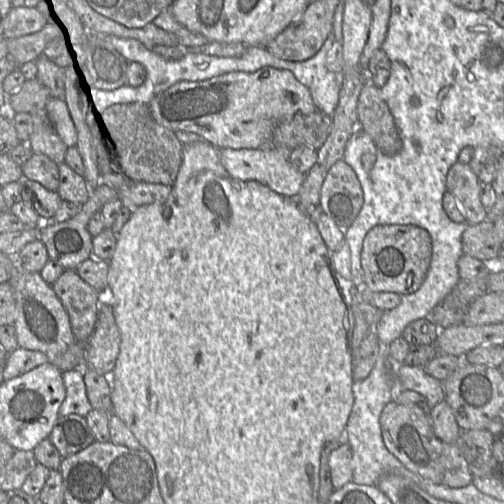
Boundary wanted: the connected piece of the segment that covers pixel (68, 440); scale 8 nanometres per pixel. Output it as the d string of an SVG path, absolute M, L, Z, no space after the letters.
M78 414L59 416L48 439L62 459L87 448L95 441L86 418Z

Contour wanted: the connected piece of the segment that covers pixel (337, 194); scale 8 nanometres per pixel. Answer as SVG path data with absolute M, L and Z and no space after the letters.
M343 159L329 169L321 190L319 208L346 230L357 217L363 203L361 183L350 165Z

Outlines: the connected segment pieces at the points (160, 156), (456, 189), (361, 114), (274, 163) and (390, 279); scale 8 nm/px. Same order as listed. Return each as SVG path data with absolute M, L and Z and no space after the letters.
M117 103L107 108L104 116L95 124L91 124L91 140L97 164L98 155L101 160L116 164L125 174L145 183L156 183L172 186L176 180L182 163L184 145L175 132L165 128L152 117L146 103Z
M459 161L450 167L446 176L447 191L457 199L468 224L487 219L487 210L480 199L479 181L469 164Z
M370 81L363 86L357 103L358 128L371 137L382 153L394 156L401 151L403 142L394 117L381 97L380 89Z
M220 148L220 162L226 171L242 181L256 181L273 191L286 196L297 196L305 179L305 174L298 171L288 160L288 155L281 151L269 148L232 149Z
M378 224L364 237L361 250L363 283L372 292L411 294L422 285L432 257L427 230L413 224Z

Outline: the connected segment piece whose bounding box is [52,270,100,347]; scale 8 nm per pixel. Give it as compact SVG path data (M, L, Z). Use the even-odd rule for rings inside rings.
M64 270L52 288L69 316L76 341L87 347L100 311L100 294L83 281L75 270Z

